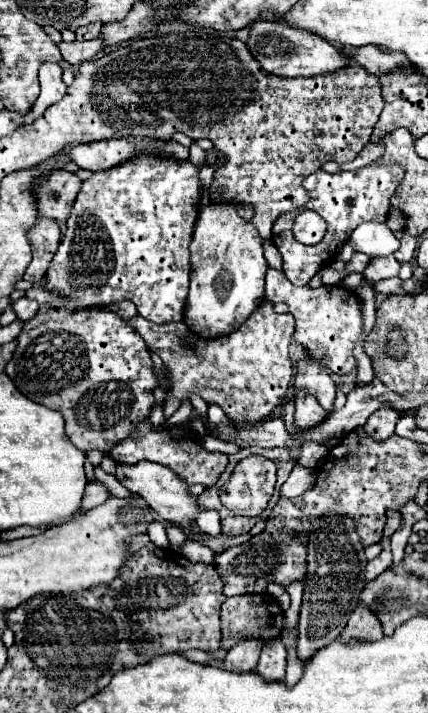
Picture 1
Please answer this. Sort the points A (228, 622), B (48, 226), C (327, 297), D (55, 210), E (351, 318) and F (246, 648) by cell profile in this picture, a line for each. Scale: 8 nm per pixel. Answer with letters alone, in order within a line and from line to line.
A
B
C E
D
F

